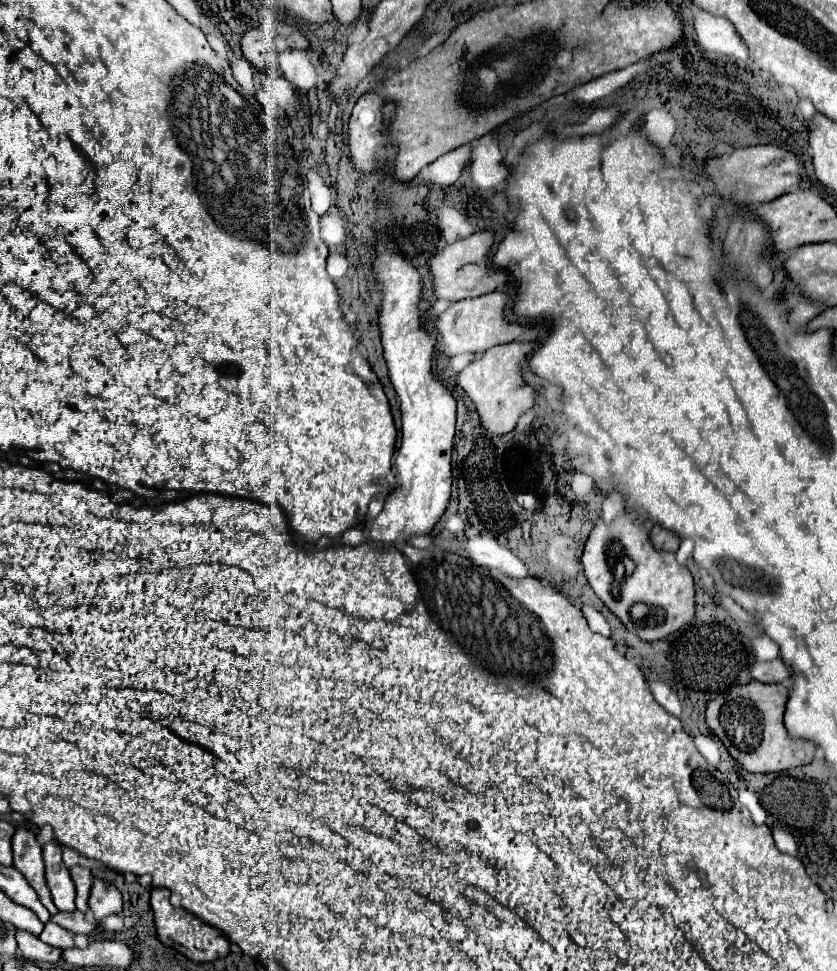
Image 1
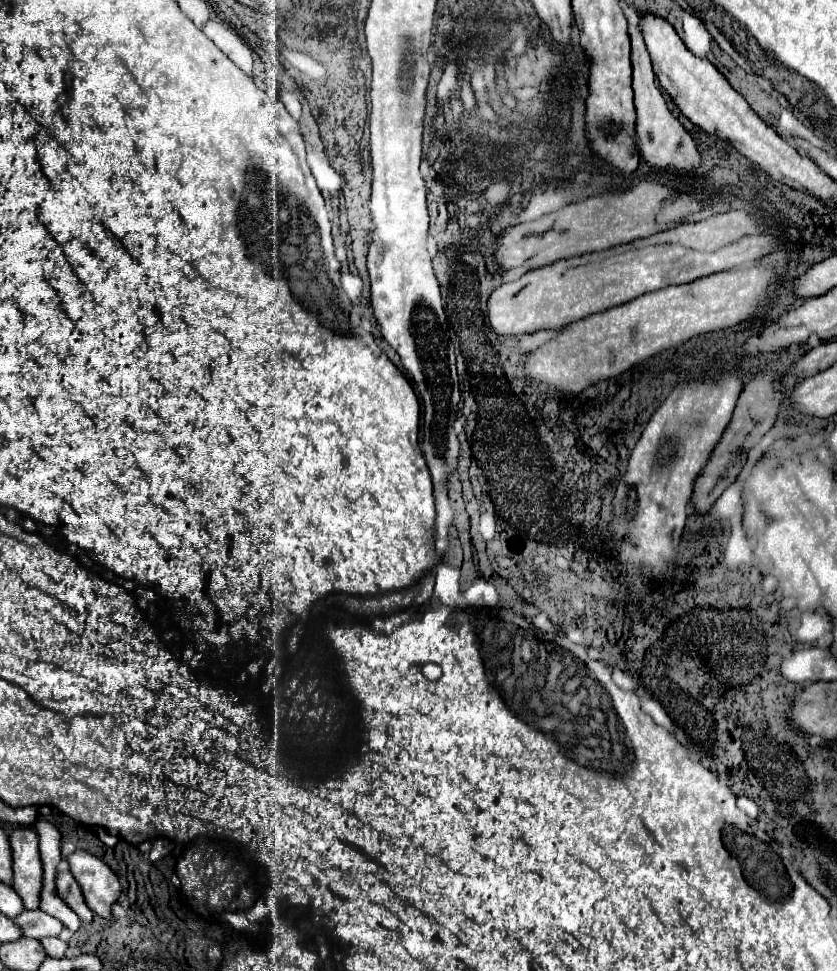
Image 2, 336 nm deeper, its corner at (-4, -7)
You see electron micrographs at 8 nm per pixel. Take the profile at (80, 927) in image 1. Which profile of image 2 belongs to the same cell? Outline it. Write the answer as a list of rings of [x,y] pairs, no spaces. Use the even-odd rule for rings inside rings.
[[[41,909],[23,911],[13,921],[21,927],[25,937],[33,937],[33,939],[43,939],[43,937],[49,937],[49,935],[59,935],[63,931],[63,923],[53,919],[51,915],[45,915]]]

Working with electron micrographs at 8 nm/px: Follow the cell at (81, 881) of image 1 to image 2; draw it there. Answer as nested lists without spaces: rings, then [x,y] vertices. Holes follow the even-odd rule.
[[[61,859],[59,865],[57,865],[55,885],[57,885],[57,895],[79,915],[79,919],[81,919],[83,923],[91,923],[93,913],[91,913],[91,909],[87,907],[87,903],[85,903],[85,899],[83,899],[83,893],[81,893],[81,887],[79,887],[79,883],[75,881],[75,877],[71,875],[69,863],[67,863],[65,859]]]

